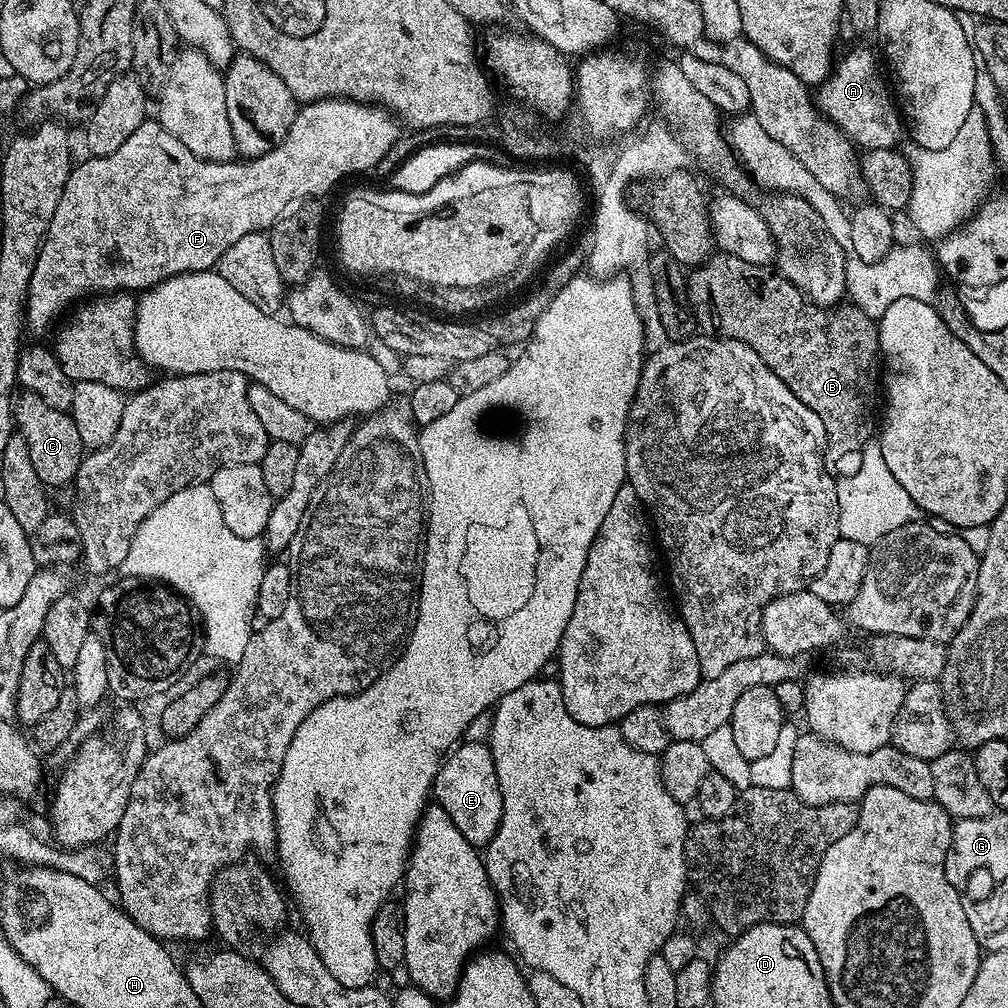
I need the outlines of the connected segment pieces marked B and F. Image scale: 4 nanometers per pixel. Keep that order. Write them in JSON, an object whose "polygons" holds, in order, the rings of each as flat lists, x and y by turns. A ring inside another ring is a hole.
{"polygons":[[[717,251,708,257,703,264,693,267,688,276,688,292,686,288,686,300,691,305,695,315,698,317,698,324,701,329,717,336,723,336,729,340,741,340,746,342,794,390,796,395,803,404,810,406,818,418,822,418,822,426,826,426,826,448,829,453,836,456,848,456,859,453,869,440,873,439,874,433,878,428,878,400,876,404,876,395,882,392,882,357,880,355,880,329,877,321,868,317,863,310,856,307,852,302,841,302,835,306,824,307,809,300,799,288,795,288,788,279,780,275,779,271,773,270,767,264,755,264,754,262,744,262,742,258,732,256,729,252]],[[314,100,305,103,299,109,290,126,290,130,285,134,284,140,278,146,274,146,266,154,241,159,239,162,229,162,219,164,213,160,203,160,198,158,174,134,167,132,160,125,159,119,148,118,144,123,114,150,114,154,105,156,89,155,88,160,84,160,75,165,72,173,66,178,66,186,62,190,62,198,58,198,58,206,54,210,54,218,50,218,50,226,44,235,44,241,40,243,40,253,34,262,34,274,30,278,28,287,28,303,26,305,26,328,32,332,44,332,51,324,52,319,60,312,60,307,67,300,72,300,75,296,80,296,83,292,88,294,136,294,141,290,147,290,164,280,171,279,172,276,181,276,184,272,207,272,215,269,220,263,222,254,238,242,238,238,244,238,251,232,264,232,271,229,272,225,280,219,281,212,297,202,308,202,313,198,320,198,323,192,328,192,339,180,344,180,347,176,352,176,355,172,368,172,392,147,396,144,396,139,400,136,401,125,397,123,391,112,370,104,362,104,359,100]]]}

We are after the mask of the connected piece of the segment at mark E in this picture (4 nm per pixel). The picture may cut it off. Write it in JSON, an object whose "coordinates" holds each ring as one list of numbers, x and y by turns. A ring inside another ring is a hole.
{"coordinates":[[470,741,451,749,441,763,436,781,432,783,432,796,435,803,450,814,454,826,458,826,458,834,462,834,466,842,473,844,477,850,487,846,502,818,500,787,496,781,494,758,487,743]]}

